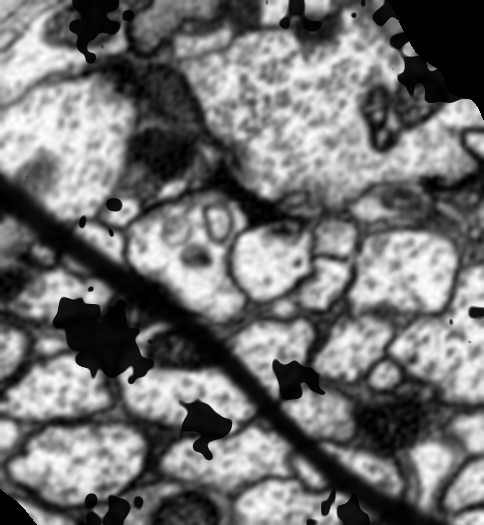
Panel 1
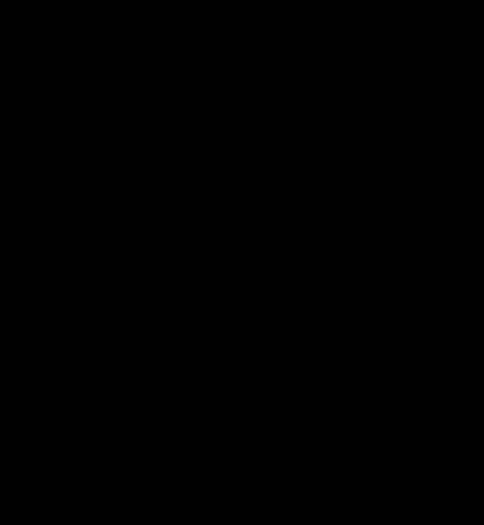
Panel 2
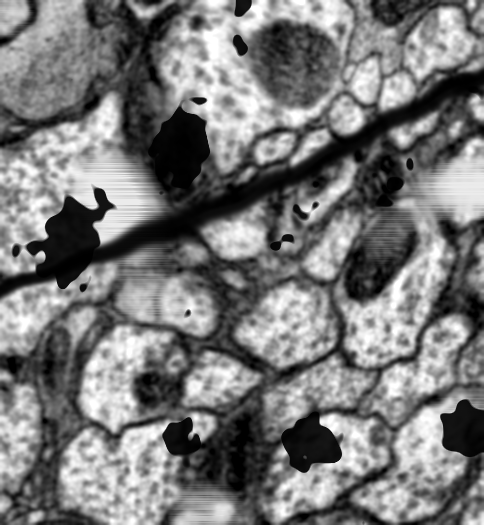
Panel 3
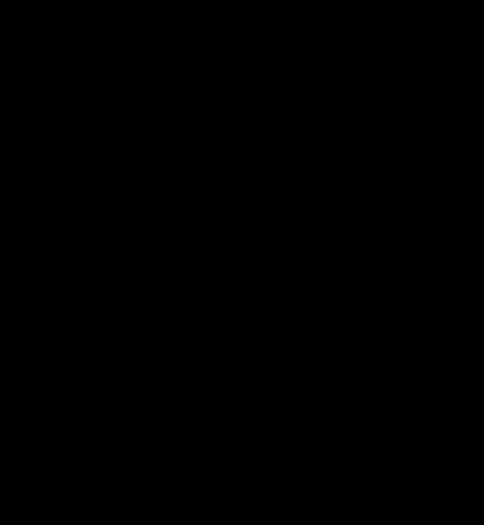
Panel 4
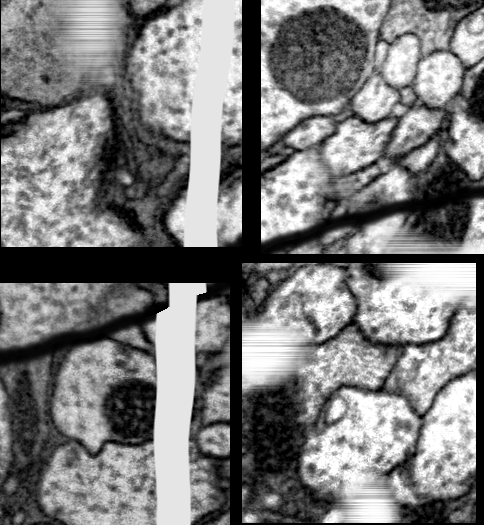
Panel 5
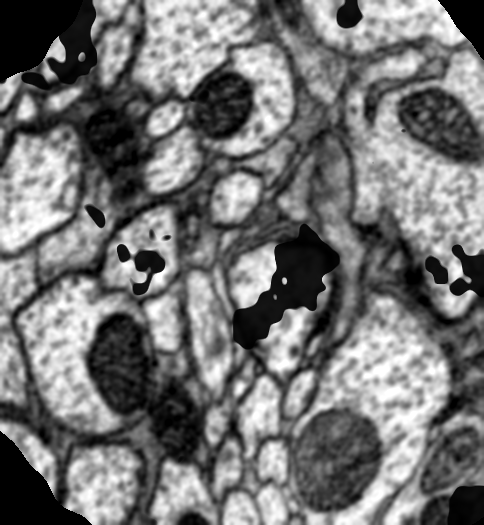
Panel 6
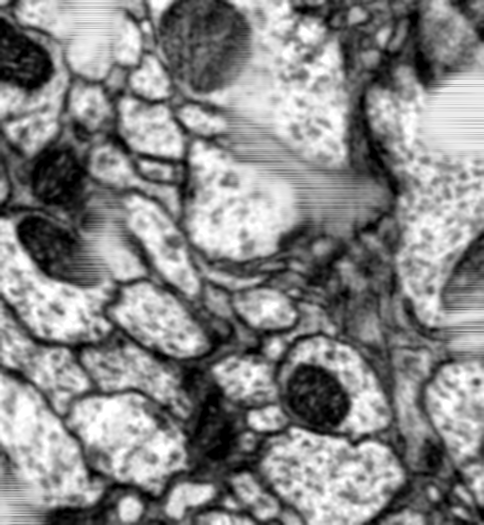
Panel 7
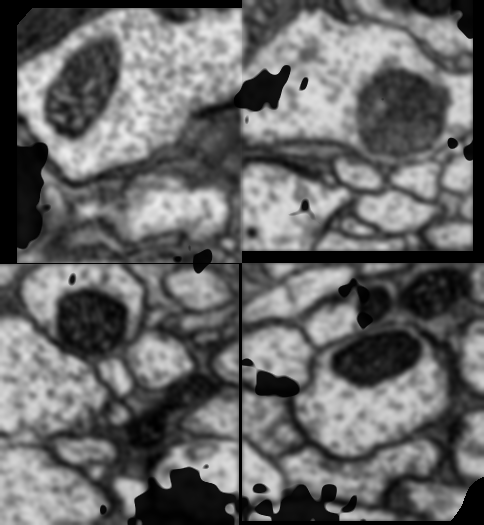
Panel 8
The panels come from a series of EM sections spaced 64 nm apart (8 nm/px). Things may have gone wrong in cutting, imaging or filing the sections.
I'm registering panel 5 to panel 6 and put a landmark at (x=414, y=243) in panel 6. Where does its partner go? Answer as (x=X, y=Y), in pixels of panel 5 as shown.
(x=86, y=183)

